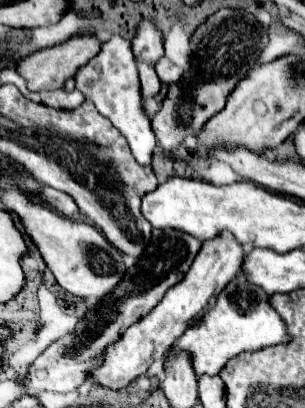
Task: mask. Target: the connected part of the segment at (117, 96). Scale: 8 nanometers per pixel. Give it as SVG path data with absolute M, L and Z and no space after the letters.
M114 34L100 50L98 56L88 60L78 72L76 72L76 88L90 98L98 112L102 112L110 122L124 132L130 150L138 164L150 164L152 162L152 152L156 148L156 138L150 126L150 118L144 112L142 100L140 100L140 78L138 78L138 68L136 60L132 56L132 42L128 38L122 38L120 34Z

